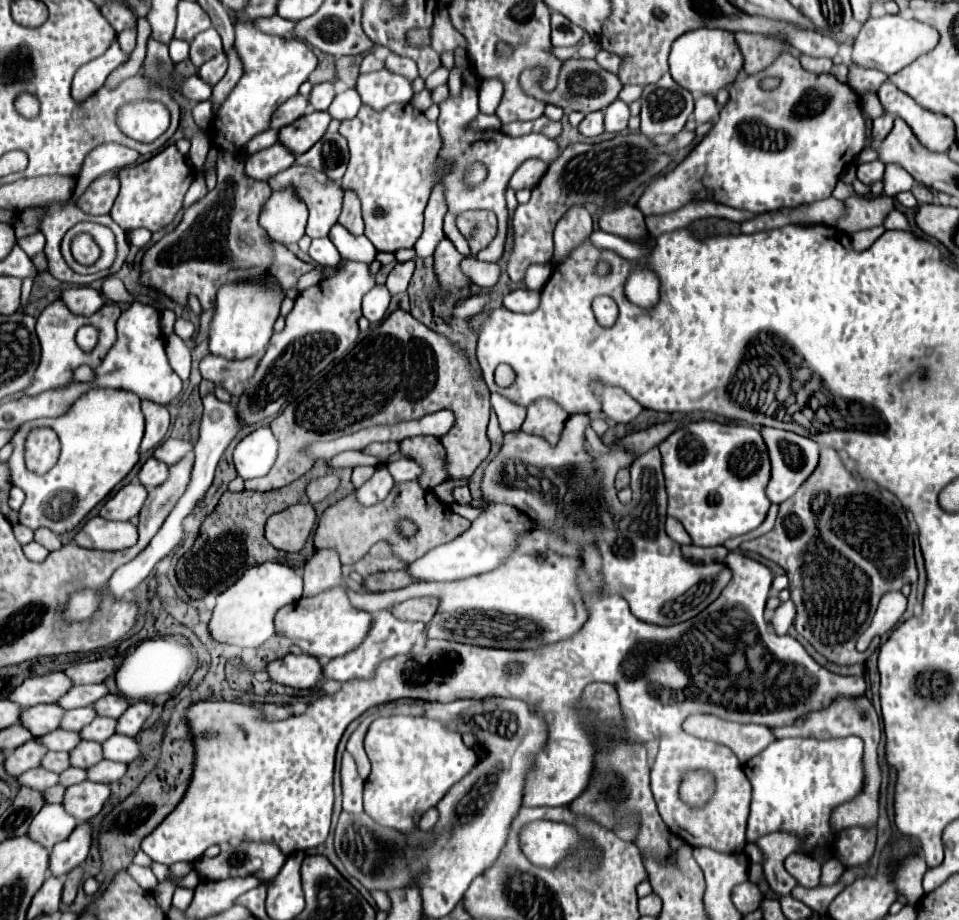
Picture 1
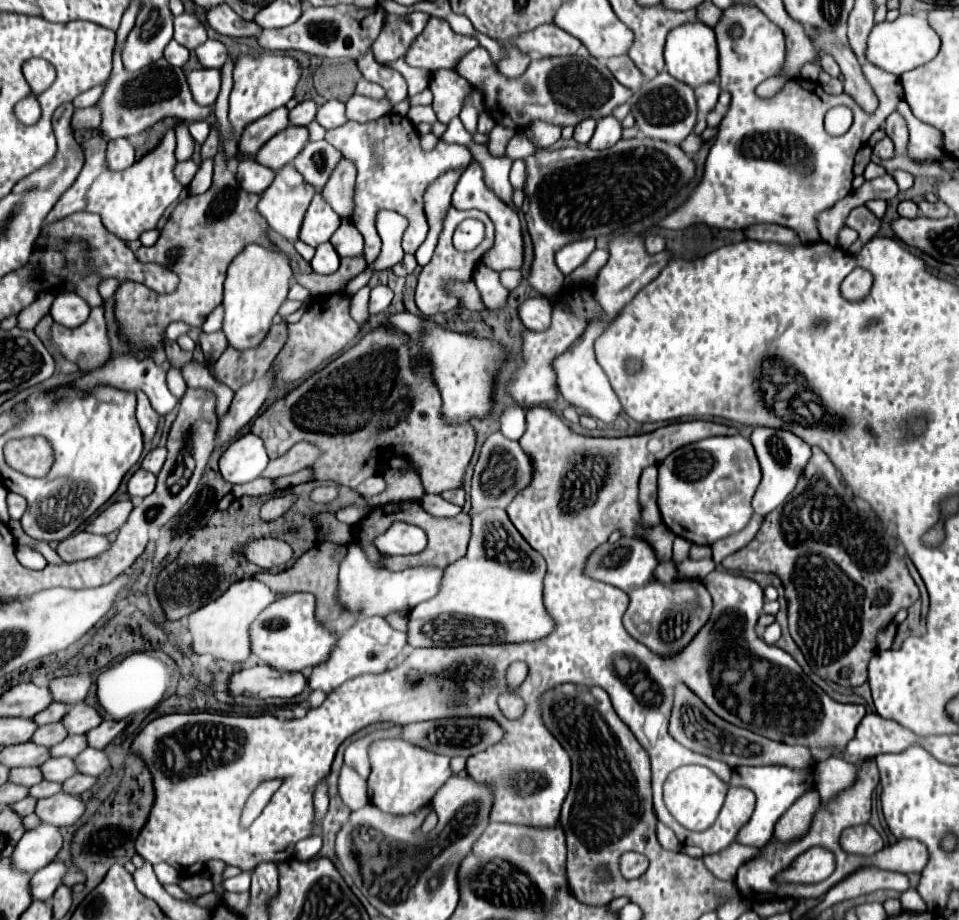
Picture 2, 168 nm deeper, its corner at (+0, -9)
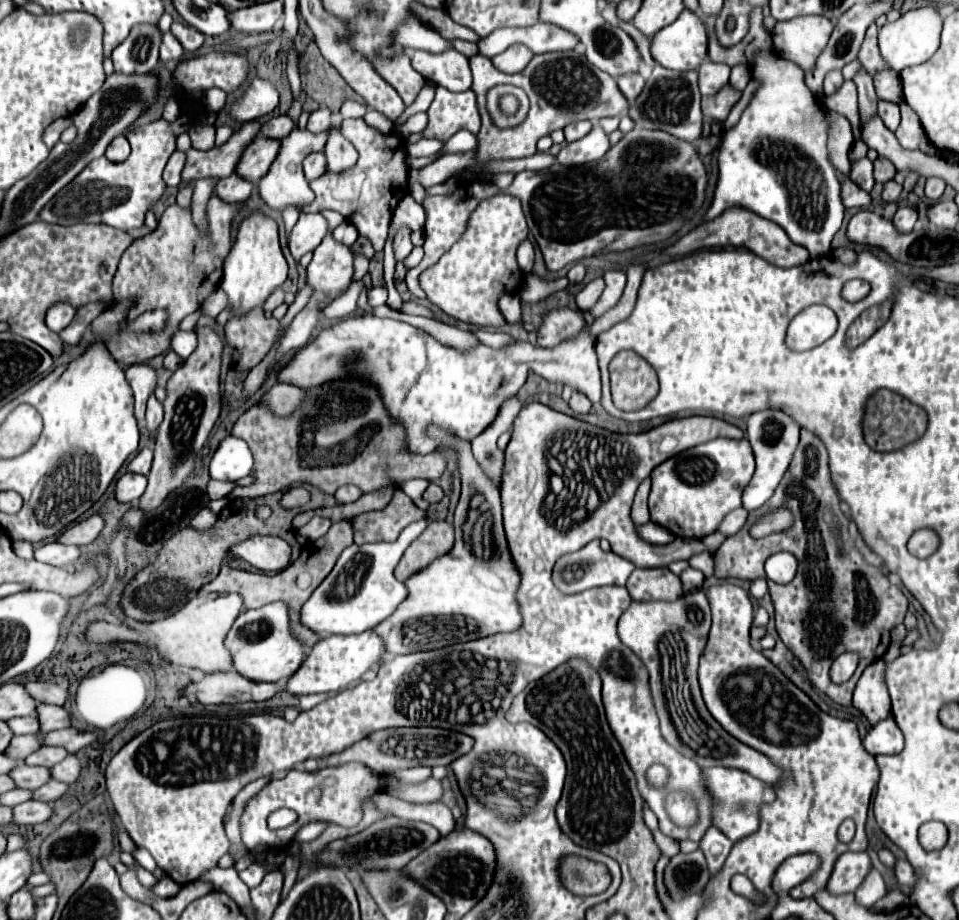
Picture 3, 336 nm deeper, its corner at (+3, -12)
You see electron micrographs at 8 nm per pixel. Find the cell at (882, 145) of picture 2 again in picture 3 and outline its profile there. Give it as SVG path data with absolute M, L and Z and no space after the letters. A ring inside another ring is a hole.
M877 158L875 160L875 180L877 182L887 182L887 180L893 180L893 176L895 176L895 166L893 166L893 162L889 162L887 158Z

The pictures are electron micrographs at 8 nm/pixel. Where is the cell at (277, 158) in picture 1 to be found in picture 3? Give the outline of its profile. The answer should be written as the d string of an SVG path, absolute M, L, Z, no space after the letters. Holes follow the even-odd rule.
M231 174L229 178L219 180L219 184L215 188L215 194L219 198L223 198L225 202L245 202L251 196L253 186L255 186L253 182L241 178L239 174Z

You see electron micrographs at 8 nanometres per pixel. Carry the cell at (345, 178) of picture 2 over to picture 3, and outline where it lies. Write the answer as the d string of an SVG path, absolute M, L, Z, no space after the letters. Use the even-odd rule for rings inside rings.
M331 130L325 146L325 156L327 156L327 170L335 174L353 168L357 162L357 150L341 136L339 130Z

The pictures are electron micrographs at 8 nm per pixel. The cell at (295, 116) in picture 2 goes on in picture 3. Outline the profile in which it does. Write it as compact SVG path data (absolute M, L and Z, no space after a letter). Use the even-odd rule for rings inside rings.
M281 114L281 116L275 116L271 120L265 122L265 126L261 128L261 134L267 136L267 138L285 138L291 134L291 130L295 128L295 122L293 118L289 118L287 114Z

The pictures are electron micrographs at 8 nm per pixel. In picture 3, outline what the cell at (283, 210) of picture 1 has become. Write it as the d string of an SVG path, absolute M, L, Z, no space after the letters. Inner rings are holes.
M291 132L289 136L285 136L281 140L281 152L279 152L277 160L273 162L269 174L265 178L261 178L261 182L259 182L259 196L273 212L281 214L287 206L293 206L293 208L297 208L297 212L303 212L303 208L309 206L309 202L313 202L313 190L309 188L309 184L303 176L301 160L311 152L321 152L327 142L327 136L329 136L329 132L321 132L321 134Z

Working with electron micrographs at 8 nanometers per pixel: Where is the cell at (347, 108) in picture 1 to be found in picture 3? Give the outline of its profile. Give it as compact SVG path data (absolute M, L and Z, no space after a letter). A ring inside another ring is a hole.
M317 108L309 116L307 130L309 132L323 132L323 130L329 128L329 124L331 124L331 112L329 112L329 108Z

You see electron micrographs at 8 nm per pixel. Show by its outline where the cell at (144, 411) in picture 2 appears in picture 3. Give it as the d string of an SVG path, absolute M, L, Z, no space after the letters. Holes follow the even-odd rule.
M135 364L125 370L127 382L135 394L135 418L141 424L145 420L145 404L149 394L155 390L155 370L145 364Z

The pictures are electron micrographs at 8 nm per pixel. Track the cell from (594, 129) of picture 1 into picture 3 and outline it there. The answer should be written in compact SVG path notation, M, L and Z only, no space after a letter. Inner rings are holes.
M573 122L573 124L569 124L569 126L565 126L565 140L567 142L575 142L575 140L581 140L583 136L587 136L589 134L589 130L591 130L591 122Z

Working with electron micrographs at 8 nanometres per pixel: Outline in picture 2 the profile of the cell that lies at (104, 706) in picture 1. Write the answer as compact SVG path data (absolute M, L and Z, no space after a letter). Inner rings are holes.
M84 703L80 705L72 705L68 707L66 715L62 717L62 725L66 727L68 735L76 735L76 733L84 733L90 731L92 727L96 727L96 723L100 723L102 717L94 707L88 707Z

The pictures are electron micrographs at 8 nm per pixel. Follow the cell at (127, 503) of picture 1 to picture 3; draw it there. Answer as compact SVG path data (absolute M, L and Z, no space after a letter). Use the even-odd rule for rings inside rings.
M93 514L91 518L67 528L59 538L57 542L61 544L75 544L75 546L85 546L85 544L91 544L103 530L105 526L105 520L99 516L99 514Z

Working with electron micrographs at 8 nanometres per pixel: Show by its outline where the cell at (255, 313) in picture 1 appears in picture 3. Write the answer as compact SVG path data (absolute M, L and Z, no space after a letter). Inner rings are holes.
M261 214L243 220L237 232L237 240L223 262L223 278L219 284L229 298L231 316L249 314L249 310L263 306L265 300L273 294L273 290L287 280L287 272L289 268L279 246L275 220L265 218Z

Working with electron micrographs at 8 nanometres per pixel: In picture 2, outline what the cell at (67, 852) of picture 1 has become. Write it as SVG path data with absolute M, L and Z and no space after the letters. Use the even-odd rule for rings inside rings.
M52 861L50 865L46 865L44 869L36 871L30 879L30 887L32 887L32 899L38 901L50 901L54 895L54 889L60 885L62 877L66 873L66 867L58 861Z

